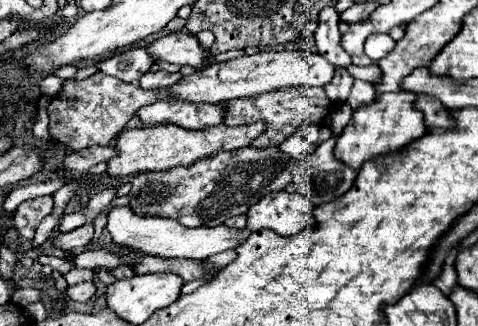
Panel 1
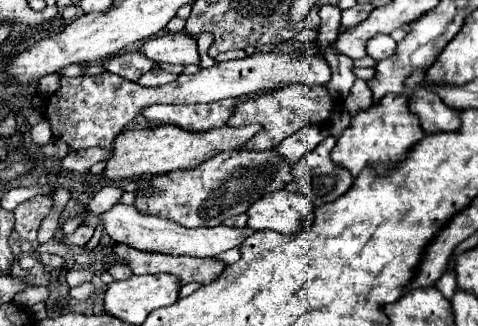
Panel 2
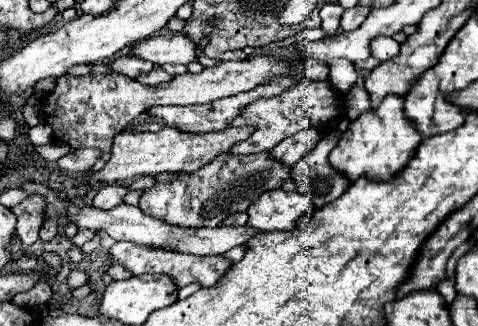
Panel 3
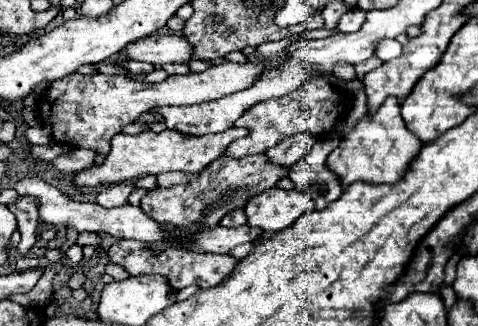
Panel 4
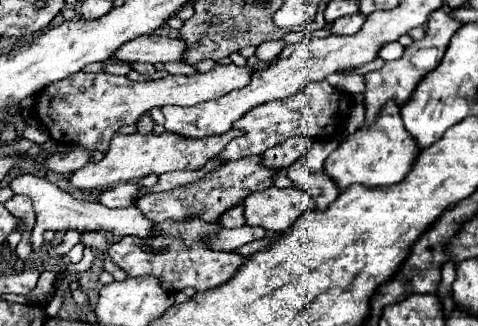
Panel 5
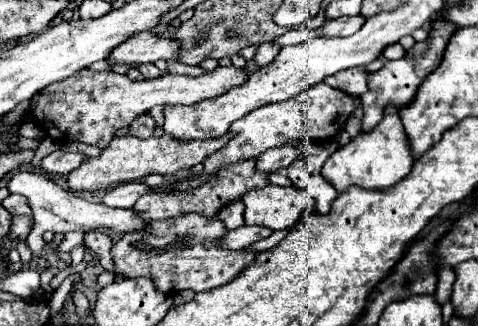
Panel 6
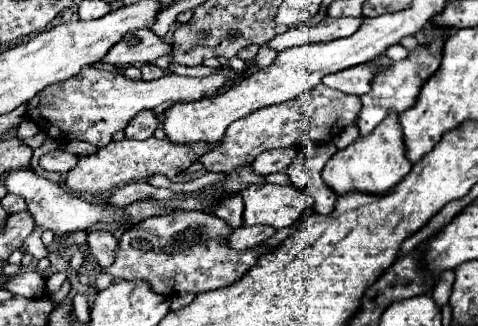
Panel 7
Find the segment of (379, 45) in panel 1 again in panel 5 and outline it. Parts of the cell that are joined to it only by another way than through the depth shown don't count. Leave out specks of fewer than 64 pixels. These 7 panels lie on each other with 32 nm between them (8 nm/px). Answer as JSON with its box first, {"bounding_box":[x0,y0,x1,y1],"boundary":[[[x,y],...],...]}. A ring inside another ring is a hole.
{"bounding_box":[380,42,404,60],"boundary":[[[400,42],[384,44],[384,48],[380,50],[380,58],[382,60],[394,60],[394,58],[400,58],[402,54],[404,54],[404,48],[400,46]]]}

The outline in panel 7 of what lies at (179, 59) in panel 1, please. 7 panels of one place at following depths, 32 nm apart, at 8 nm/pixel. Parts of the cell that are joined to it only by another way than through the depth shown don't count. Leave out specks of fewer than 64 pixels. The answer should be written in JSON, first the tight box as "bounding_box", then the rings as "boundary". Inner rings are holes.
{"bounding_box":[102,28,170,66],"boundary":[[[138,28],[114,44],[102,62],[116,66],[136,66],[144,62],[156,62],[158,56],[168,56],[170,44],[154,36],[150,28]],[[128,38],[128,40],[126,40]]]}

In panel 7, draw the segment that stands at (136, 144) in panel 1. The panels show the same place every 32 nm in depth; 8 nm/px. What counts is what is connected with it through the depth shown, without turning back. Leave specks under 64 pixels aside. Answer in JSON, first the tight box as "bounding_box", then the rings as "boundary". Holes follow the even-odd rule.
{"bounding_box":[66,138,216,194],"boundary":[[[148,138],[148,140],[120,140],[110,142],[106,148],[100,148],[96,154],[80,156],[78,164],[72,172],[66,174],[66,186],[76,194],[98,194],[98,192],[112,192],[114,188],[138,180],[148,180],[154,174],[164,174],[174,178],[180,170],[186,170],[192,162],[196,162],[204,152],[212,150],[216,144],[192,144],[188,148],[180,148],[178,144],[170,144],[166,138]]]}

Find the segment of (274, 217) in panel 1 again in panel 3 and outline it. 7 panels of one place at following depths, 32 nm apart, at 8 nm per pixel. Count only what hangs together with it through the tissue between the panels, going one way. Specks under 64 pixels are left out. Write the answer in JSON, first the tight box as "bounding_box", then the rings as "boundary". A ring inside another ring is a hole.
{"bounding_box":[248,190,312,232],"boundary":[[[270,190],[258,196],[248,206],[248,226],[258,228],[262,232],[272,230],[292,230],[300,216],[312,212],[312,202],[308,196],[300,192],[284,192],[284,190]]]}

